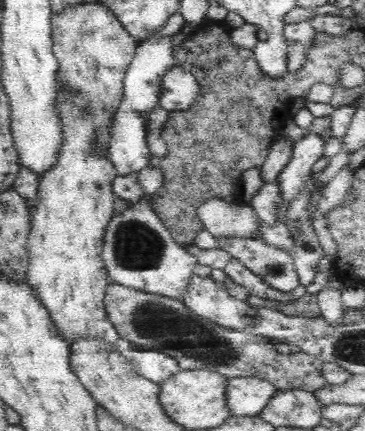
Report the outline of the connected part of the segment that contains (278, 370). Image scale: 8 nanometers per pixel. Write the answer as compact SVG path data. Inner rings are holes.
M110 282L103 302L119 340L134 344L140 350L165 352L179 362L181 370L208 369L229 378L266 379L278 390L300 389L315 393L329 385L322 374L324 362L317 356L302 350L294 354L279 353L268 339L212 325L176 299Z

